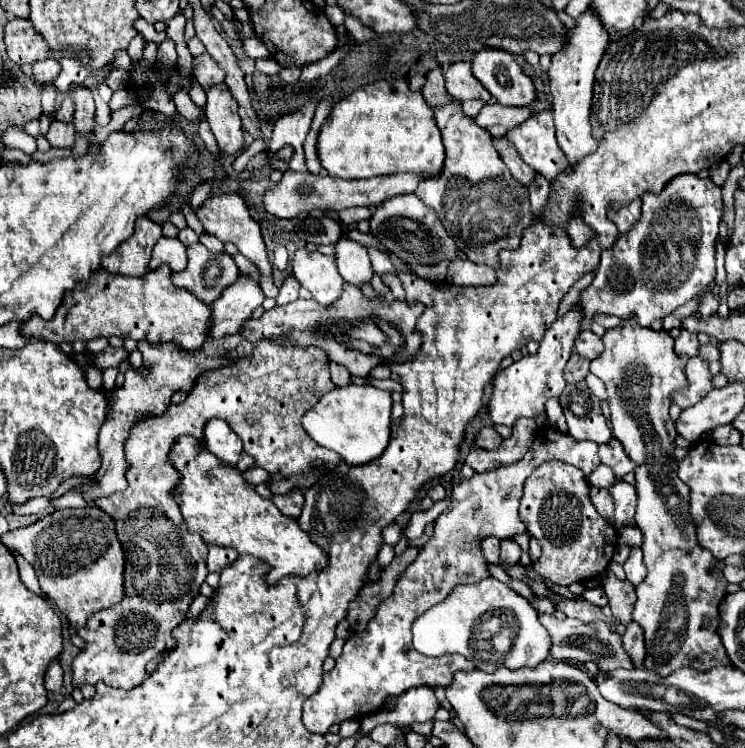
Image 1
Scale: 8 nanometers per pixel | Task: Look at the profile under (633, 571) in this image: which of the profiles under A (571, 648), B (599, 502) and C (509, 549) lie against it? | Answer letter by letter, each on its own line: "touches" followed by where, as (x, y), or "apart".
A: apart
B: apart
C: apart

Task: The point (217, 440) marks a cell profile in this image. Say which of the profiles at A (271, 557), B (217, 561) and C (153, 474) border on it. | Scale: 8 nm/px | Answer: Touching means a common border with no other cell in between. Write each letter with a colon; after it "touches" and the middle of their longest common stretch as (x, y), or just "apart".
A: touches (216, 456)
B: apart
C: touches (228, 425)

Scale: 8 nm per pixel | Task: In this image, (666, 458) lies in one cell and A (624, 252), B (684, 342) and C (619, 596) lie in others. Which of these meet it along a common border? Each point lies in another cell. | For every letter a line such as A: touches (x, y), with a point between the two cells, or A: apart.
A: touches (636, 323)
B: touches (677, 353)
C: touches (634, 602)

